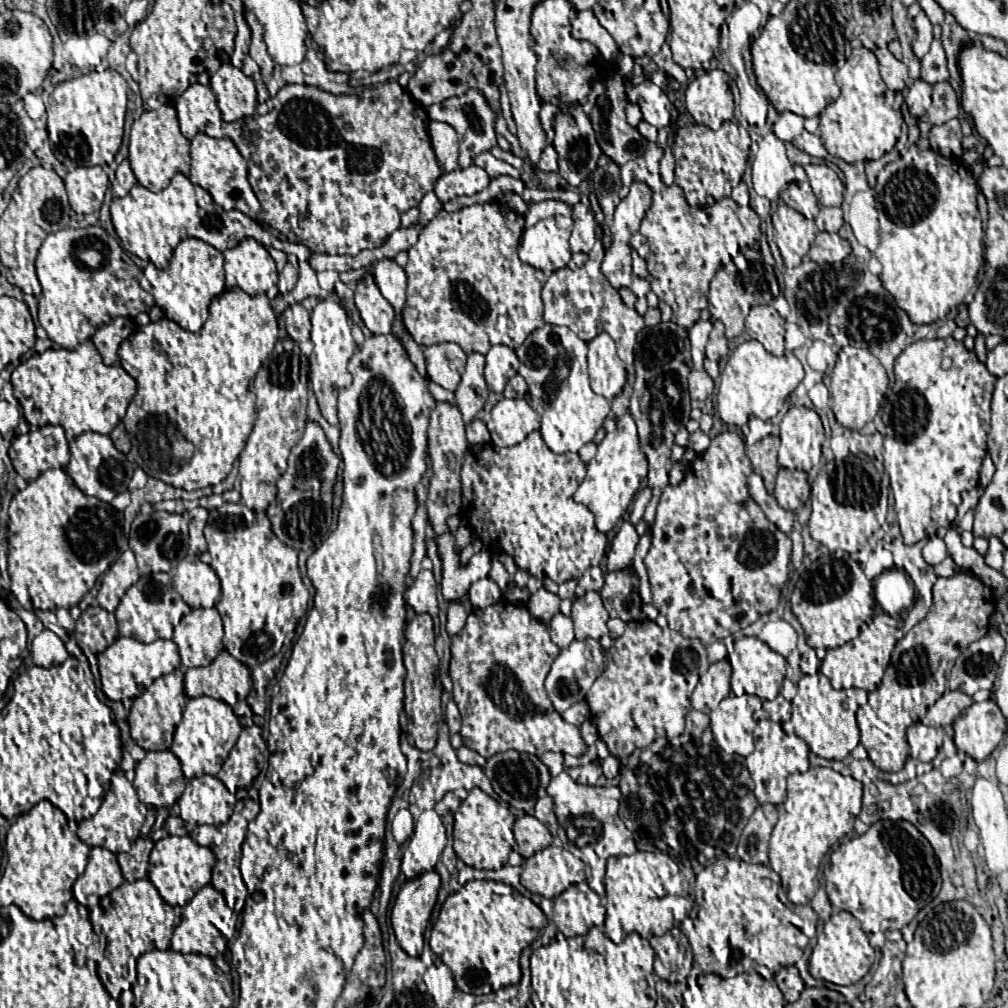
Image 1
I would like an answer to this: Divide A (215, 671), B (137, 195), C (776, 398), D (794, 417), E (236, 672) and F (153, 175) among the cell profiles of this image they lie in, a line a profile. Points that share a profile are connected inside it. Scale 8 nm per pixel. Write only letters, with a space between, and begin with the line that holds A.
A E
B
C
D
F

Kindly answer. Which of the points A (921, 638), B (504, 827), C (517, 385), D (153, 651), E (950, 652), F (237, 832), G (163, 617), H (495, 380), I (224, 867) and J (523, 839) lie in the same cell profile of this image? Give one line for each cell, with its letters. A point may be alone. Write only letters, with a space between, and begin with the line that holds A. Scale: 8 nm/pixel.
A E
B
C
D
F I
G
H
J

